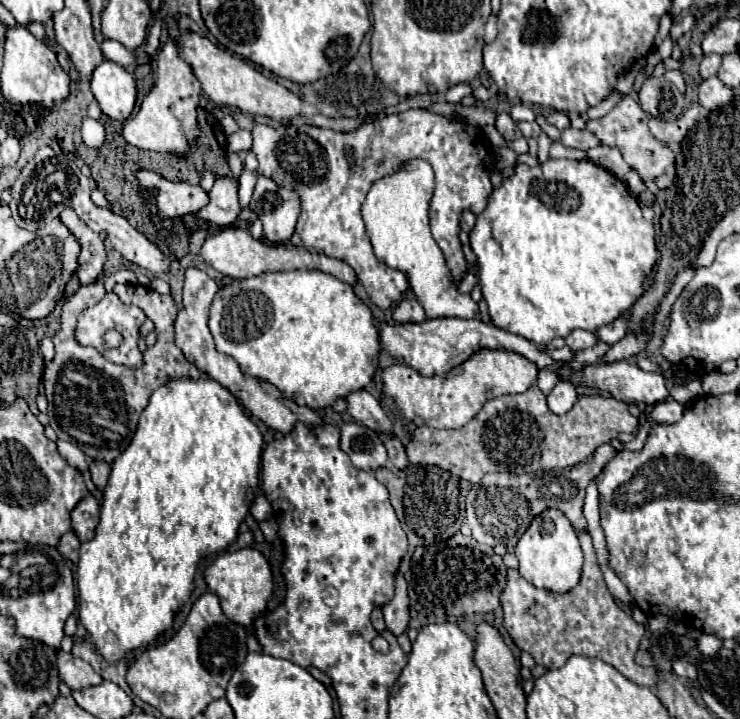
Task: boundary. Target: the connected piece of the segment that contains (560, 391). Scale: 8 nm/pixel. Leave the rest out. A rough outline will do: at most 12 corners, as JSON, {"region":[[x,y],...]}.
{"region":[[558,381],[548,395],[552,413],[564,415],[578,399],[572,381]]}

